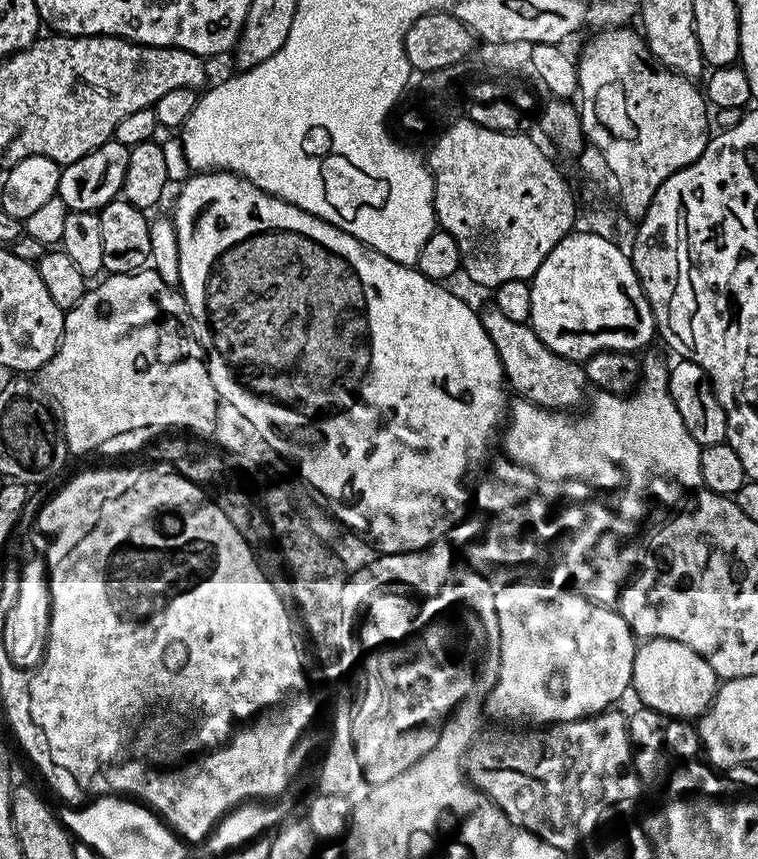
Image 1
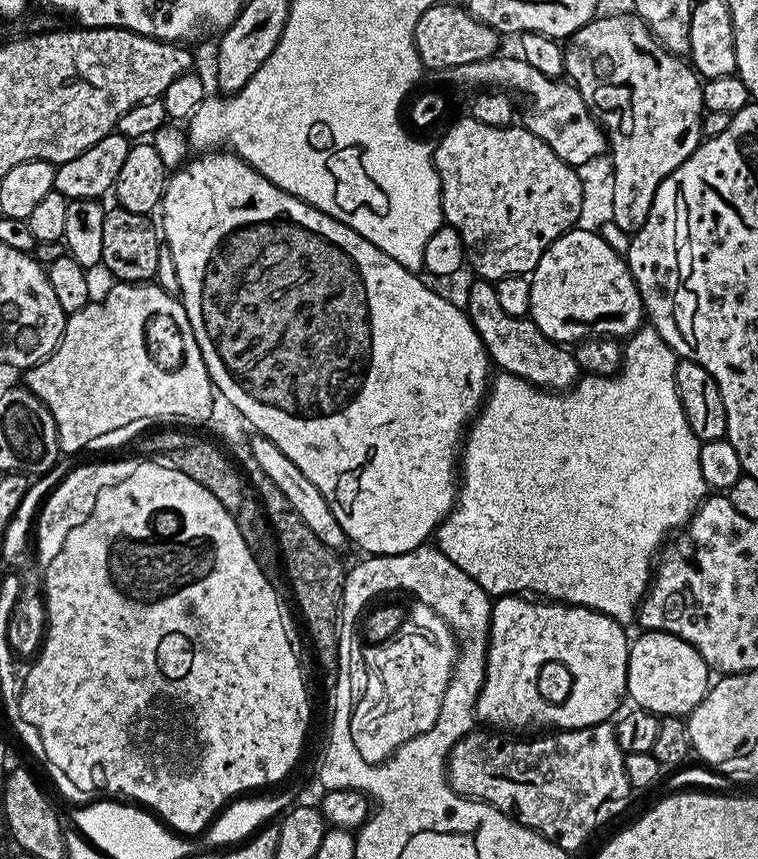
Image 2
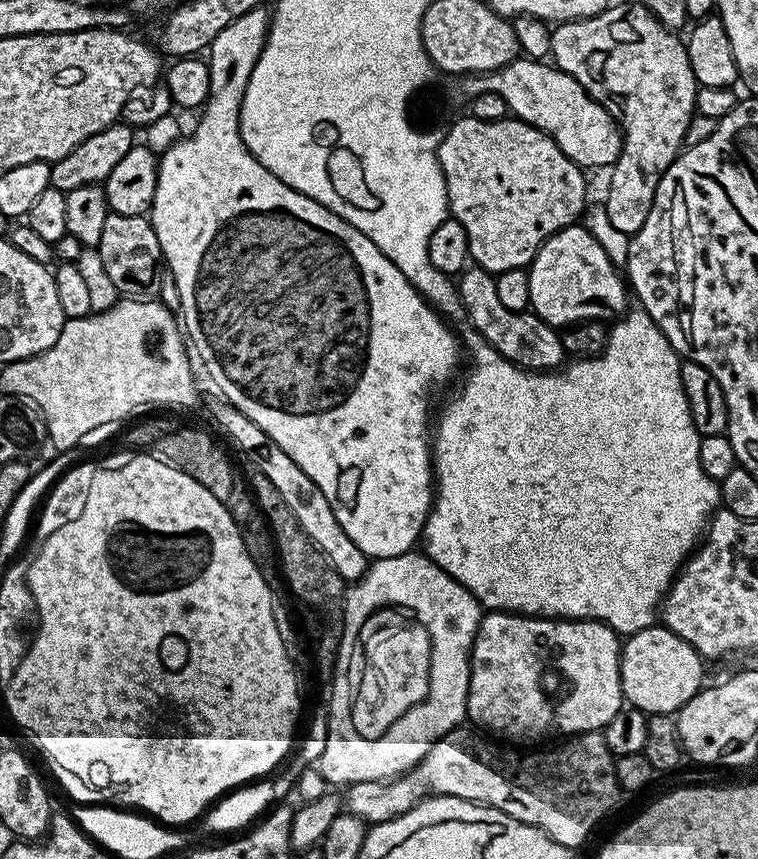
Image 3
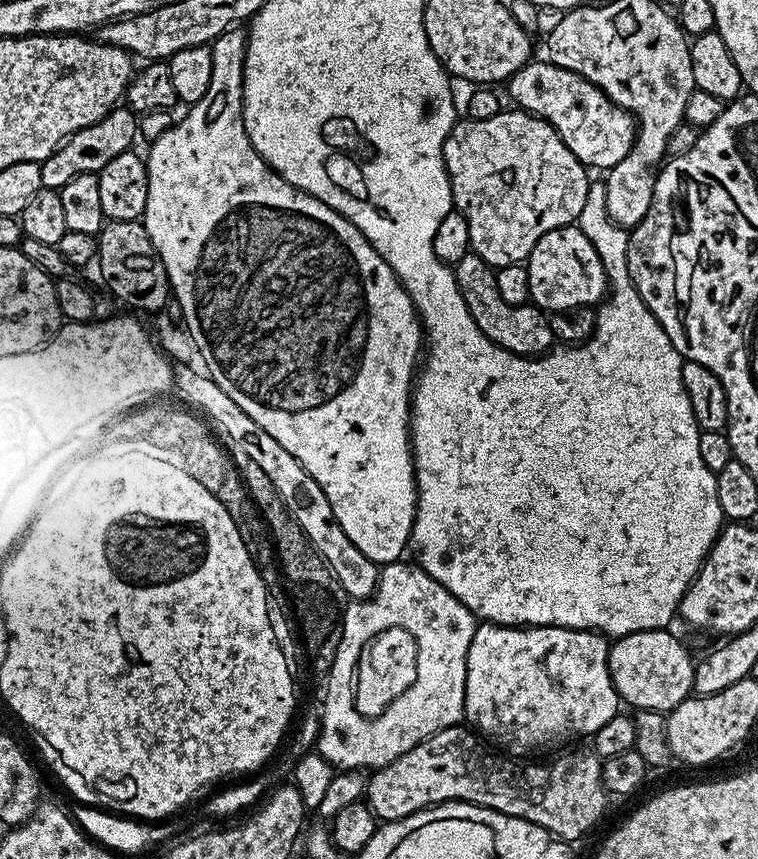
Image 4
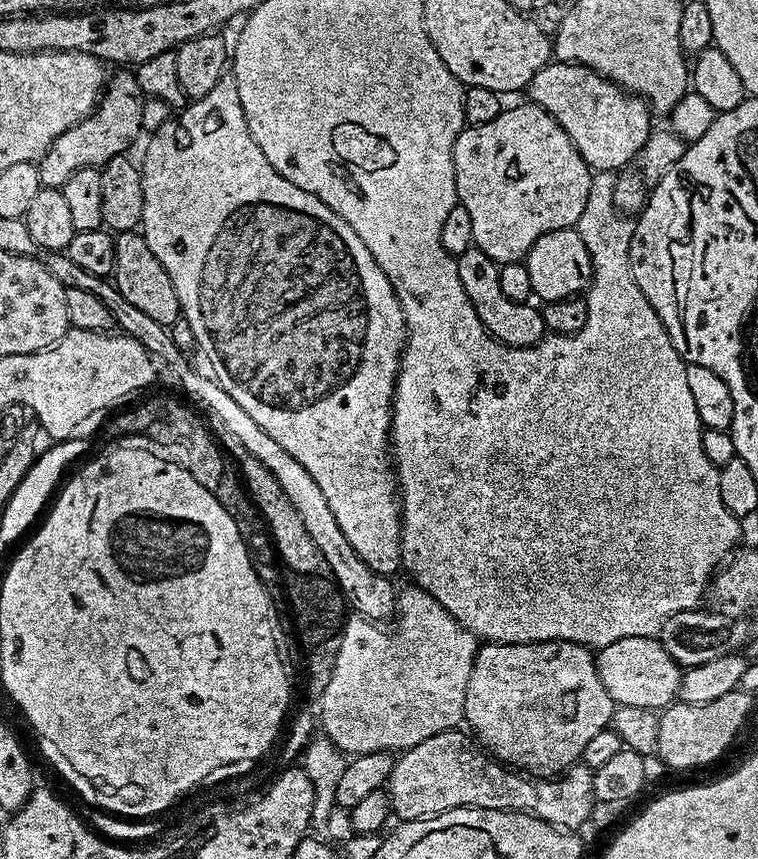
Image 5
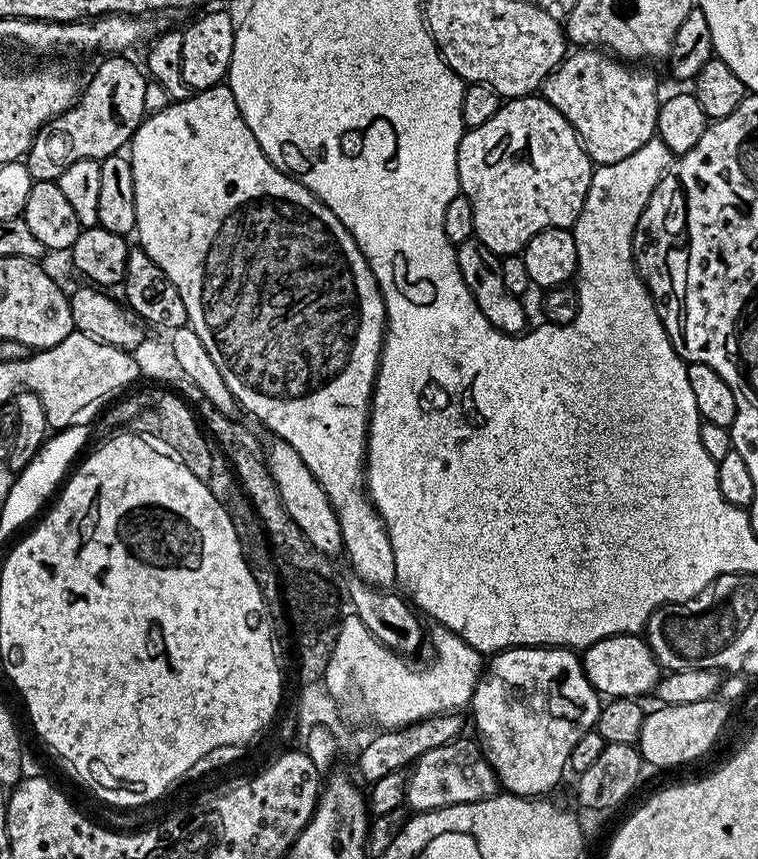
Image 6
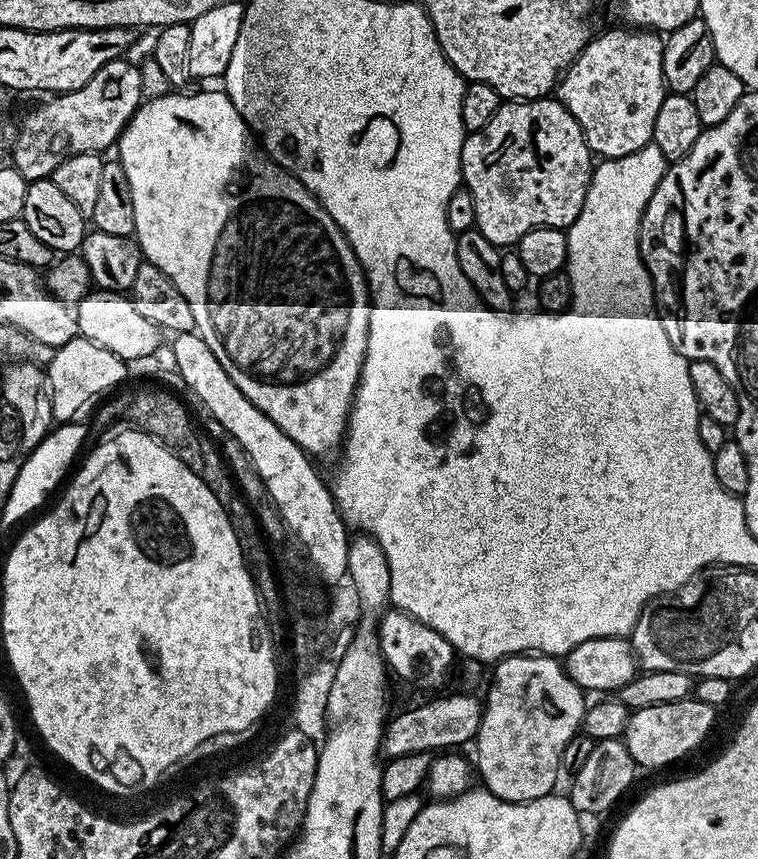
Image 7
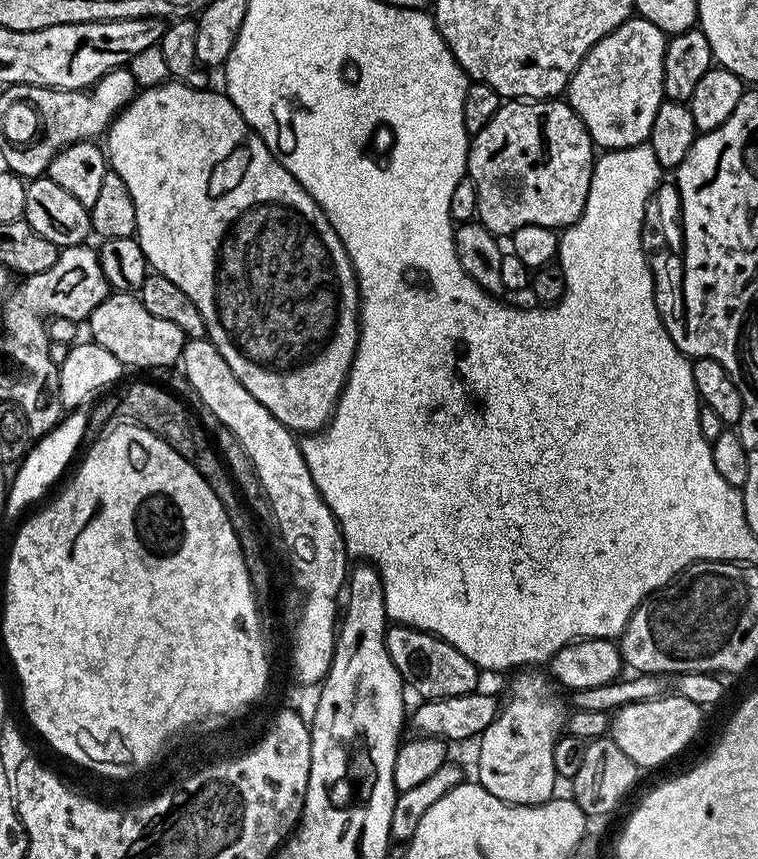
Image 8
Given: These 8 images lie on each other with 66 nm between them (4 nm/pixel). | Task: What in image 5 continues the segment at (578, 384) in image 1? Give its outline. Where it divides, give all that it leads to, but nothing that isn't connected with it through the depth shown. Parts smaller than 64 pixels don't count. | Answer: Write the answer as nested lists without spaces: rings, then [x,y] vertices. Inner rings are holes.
[[[473,246],[462,250],[462,254],[456,257],[456,265],[466,298],[470,298],[482,326],[494,339],[513,346],[531,346],[545,335],[544,317],[539,307],[531,308],[531,303],[511,300],[502,294],[502,285],[498,282],[500,265],[490,258],[490,254]]]

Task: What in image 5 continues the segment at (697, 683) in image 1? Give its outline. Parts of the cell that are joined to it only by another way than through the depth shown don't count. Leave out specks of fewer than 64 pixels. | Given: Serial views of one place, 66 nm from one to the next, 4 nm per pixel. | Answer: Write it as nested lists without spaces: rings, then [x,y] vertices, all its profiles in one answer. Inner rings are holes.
[[[651,636],[618,638],[618,642],[610,642],[610,646],[599,649],[595,658],[598,678],[602,678],[602,686],[606,686],[606,694],[610,694],[613,705],[663,710],[677,699],[682,669],[666,654],[659,639]]]

